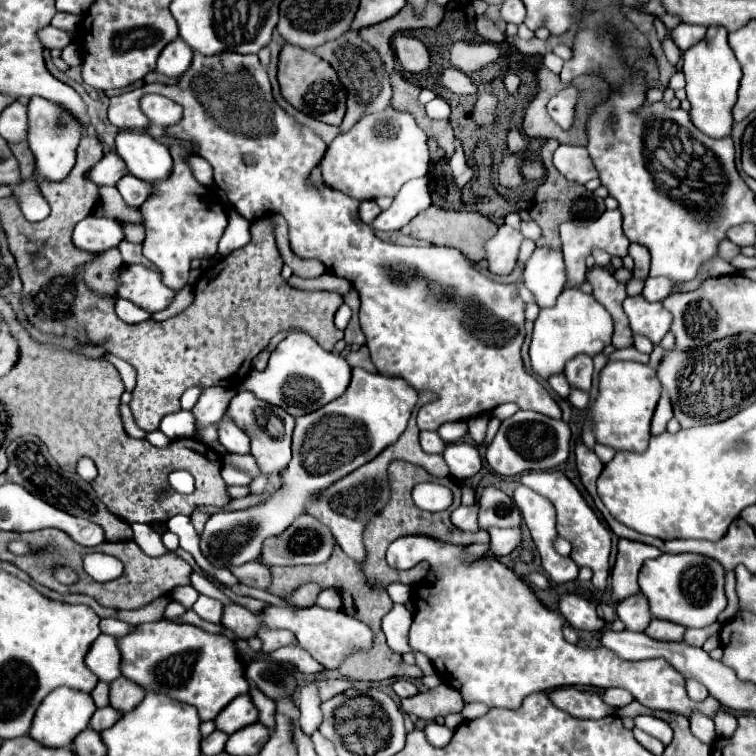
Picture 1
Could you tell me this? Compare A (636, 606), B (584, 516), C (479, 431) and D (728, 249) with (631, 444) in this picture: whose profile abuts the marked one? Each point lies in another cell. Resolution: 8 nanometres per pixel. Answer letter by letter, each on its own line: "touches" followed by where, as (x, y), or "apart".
A: apart
B: apart
C: apart
D: apart

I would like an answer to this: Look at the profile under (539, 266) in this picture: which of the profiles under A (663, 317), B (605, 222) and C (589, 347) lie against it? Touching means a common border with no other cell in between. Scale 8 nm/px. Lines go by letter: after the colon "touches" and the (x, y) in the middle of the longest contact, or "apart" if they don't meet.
A: apart
B: touches (565, 266)
C: touches (556, 299)

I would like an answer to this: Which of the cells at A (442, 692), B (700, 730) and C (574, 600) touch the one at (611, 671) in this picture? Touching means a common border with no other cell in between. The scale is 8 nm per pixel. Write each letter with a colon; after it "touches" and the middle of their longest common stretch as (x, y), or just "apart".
A: touches (456, 689)
B: touches (701, 712)
C: touches (563, 616)

